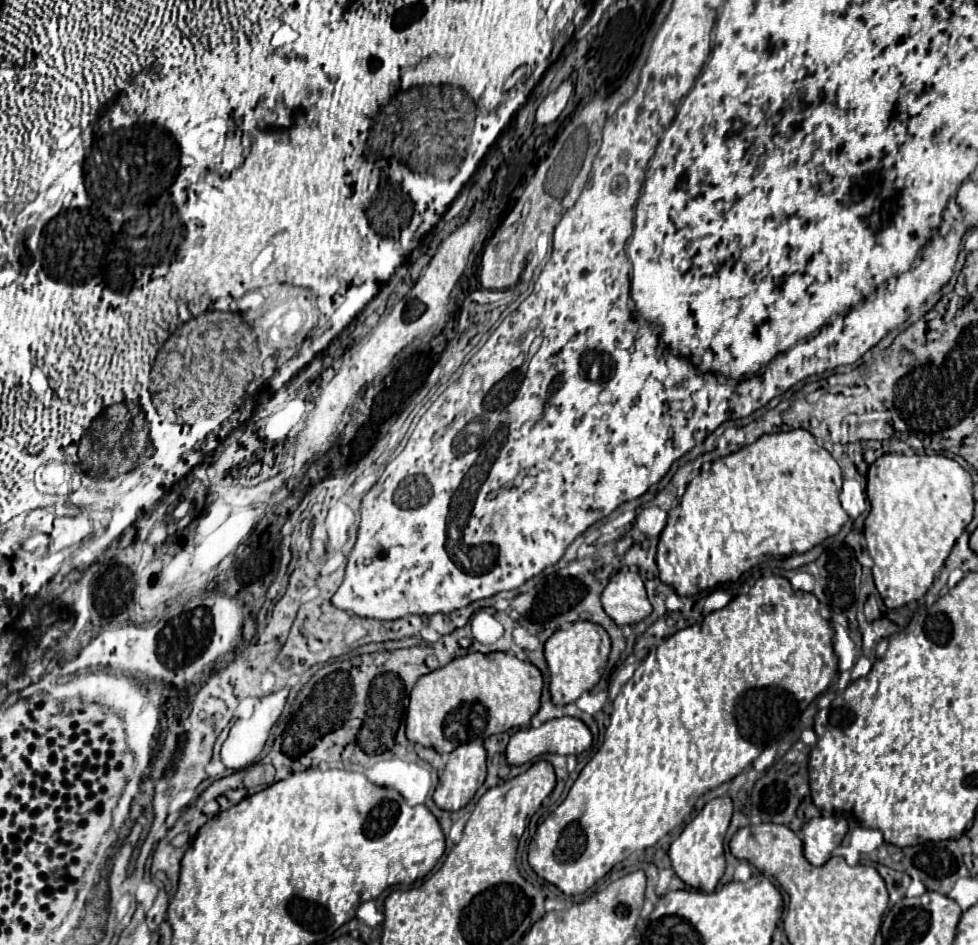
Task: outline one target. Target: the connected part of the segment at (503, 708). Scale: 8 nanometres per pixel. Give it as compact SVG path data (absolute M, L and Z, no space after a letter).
M471 652L467 656L455 658L447 666L437 668L417 680L415 688L409 694L411 700L407 708L405 734L415 744L433 748L439 754L449 754L457 746L461 746L461 742L483 742L491 734L529 726L531 716L539 710L541 688L543 688L543 678L533 664L517 660L515 656L503 652L491 652L491 654Z

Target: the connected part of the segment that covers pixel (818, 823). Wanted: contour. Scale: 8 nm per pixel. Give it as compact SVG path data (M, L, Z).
M820 816L813 818L803 828L803 854L813 866L823 866L833 850L847 834L847 820L843 816Z

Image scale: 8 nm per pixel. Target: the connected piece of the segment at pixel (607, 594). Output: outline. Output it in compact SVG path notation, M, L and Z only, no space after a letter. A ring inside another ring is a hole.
M629 568L619 570L609 578L609 584L601 594L601 604L617 626L637 624L651 614L651 604L645 594L643 580Z

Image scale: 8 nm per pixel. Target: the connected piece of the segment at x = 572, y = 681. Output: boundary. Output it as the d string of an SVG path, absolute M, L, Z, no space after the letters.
M575 622L567 630L557 630L547 642L545 642L545 660L551 672L549 678L549 694L553 698L555 706L565 706L575 702L581 694L589 692L593 686L597 686L607 656L611 650L611 642L607 632L593 622Z

